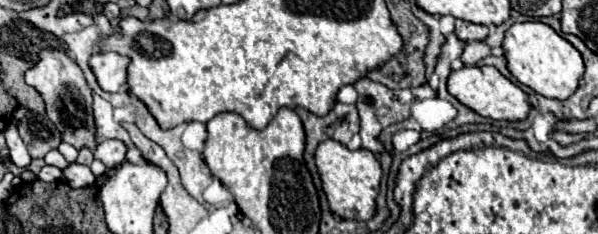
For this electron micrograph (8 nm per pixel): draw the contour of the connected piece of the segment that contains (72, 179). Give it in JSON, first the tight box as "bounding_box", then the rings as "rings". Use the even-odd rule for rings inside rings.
{"bounding_box":[63,162,95,188],"rings":[[[71,162],[71,164],[63,170],[63,180],[65,180],[71,188],[83,188],[83,186],[91,186],[91,184],[95,182],[95,174],[91,172],[89,166]]]}

